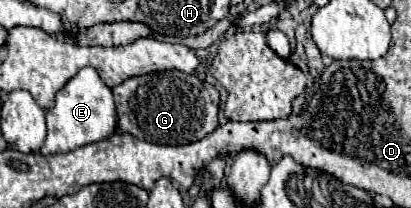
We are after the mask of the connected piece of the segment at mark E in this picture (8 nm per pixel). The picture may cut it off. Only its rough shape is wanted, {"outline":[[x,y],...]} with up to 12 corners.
{"outline":[[84,67],[46,111],[42,155],[116,133],[110,87]]}

